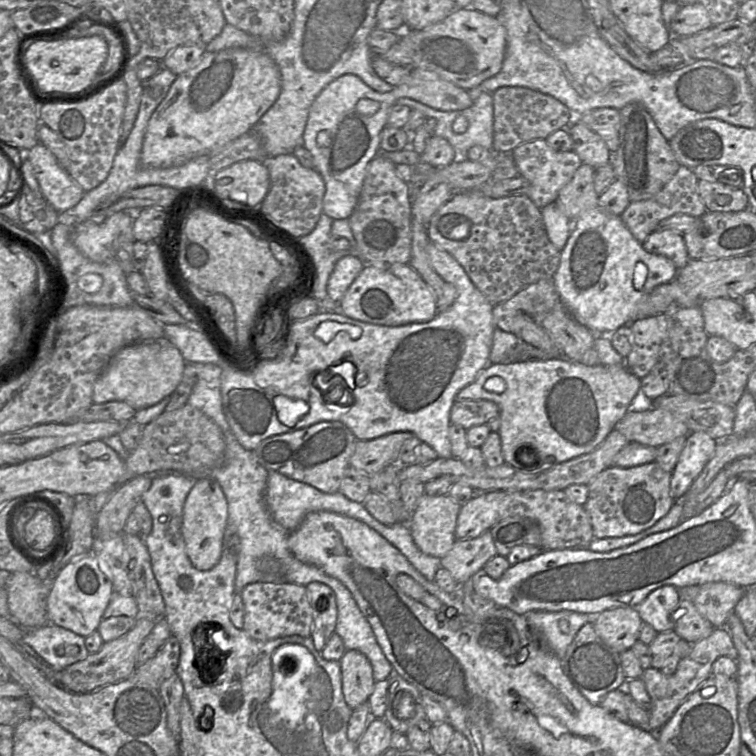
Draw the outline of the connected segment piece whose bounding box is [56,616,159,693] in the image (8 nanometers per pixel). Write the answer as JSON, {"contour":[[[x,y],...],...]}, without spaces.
{"contour":[[[139,616],[134,625],[124,635],[104,642],[97,652],[89,653],[85,659],[56,673],[56,684],[73,693],[89,693],[96,688],[129,678],[136,668],[138,650],[158,620]]]}

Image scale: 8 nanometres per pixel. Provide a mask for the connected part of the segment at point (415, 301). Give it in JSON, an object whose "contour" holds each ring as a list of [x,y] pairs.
{"contour":[[[366,264],[339,302],[345,316],[375,325],[401,326],[431,321],[438,313],[435,295],[410,265]]]}

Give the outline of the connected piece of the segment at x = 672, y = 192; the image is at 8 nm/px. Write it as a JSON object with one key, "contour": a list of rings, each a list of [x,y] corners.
{"contour":[[[680,165],[673,178],[652,198],[633,201],[627,206],[620,218],[632,236],[641,244],[657,229],[660,221],[675,214],[685,214],[698,218],[705,213],[706,207],[698,193],[698,178],[692,169]]]}

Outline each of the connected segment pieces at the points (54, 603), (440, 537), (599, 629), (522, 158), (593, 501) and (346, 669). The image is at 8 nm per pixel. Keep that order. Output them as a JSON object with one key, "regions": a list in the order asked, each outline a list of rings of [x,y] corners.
{"regions":[[[[94,554],[75,556],[61,569],[54,579],[47,596],[48,622],[70,630],[80,636],[87,637],[96,631],[102,615],[113,595],[111,579],[101,570],[99,561]]],[[[426,493],[420,498],[408,524],[413,540],[425,554],[443,558],[456,542],[455,528],[461,505],[448,494],[431,496]]],[[[617,607],[604,610],[592,617],[597,635],[617,652],[630,649],[639,640],[643,623],[634,607]]],[[[536,139],[517,146],[511,152],[518,176],[527,179],[529,194],[526,195],[539,209],[556,201],[560,190],[570,182],[576,170],[582,165],[575,151],[558,152],[553,150],[545,139]]],[[[658,463],[622,468],[610,467],[599,473],[588,485],[588,499],[582,506],[587,512],[595,539],[623,537],[638,534],[663,518],[674,505],[670,494],[671,472],[664,471]]],[[[346,650],[340,668],[342,692],[348,706],[353,710],[368,702],[376,683],[369,659],[358,650]]]]}

